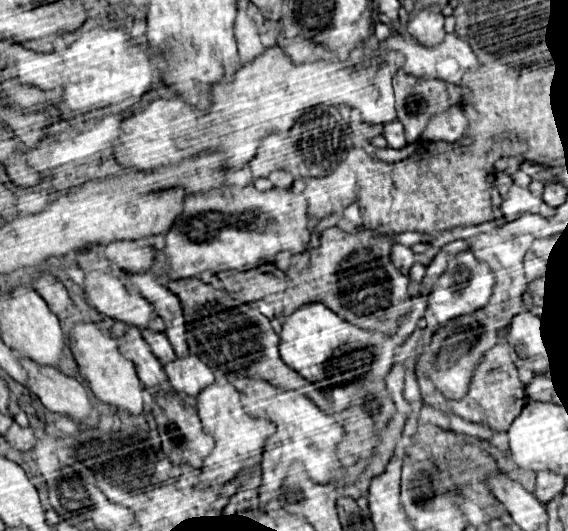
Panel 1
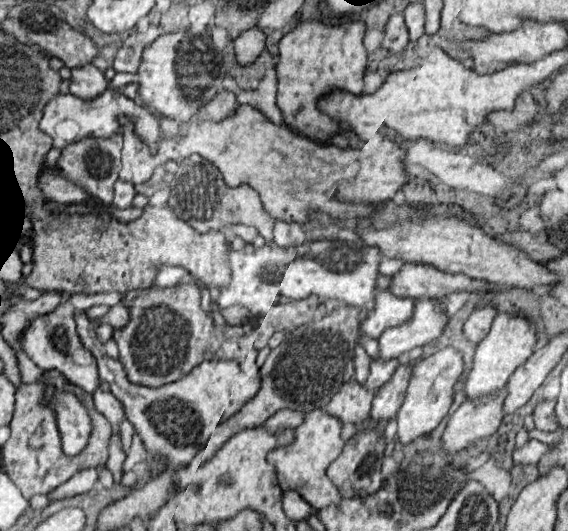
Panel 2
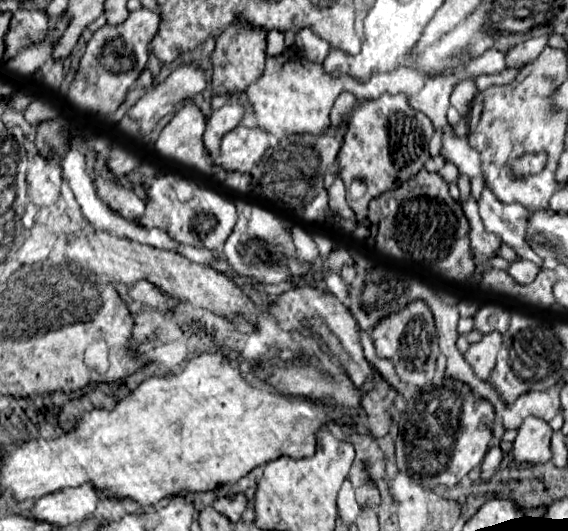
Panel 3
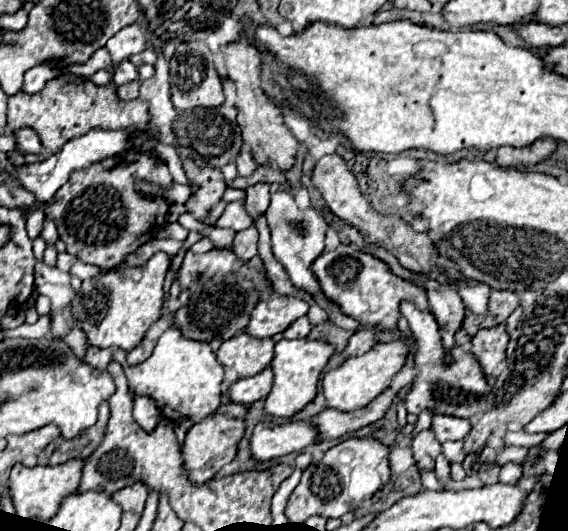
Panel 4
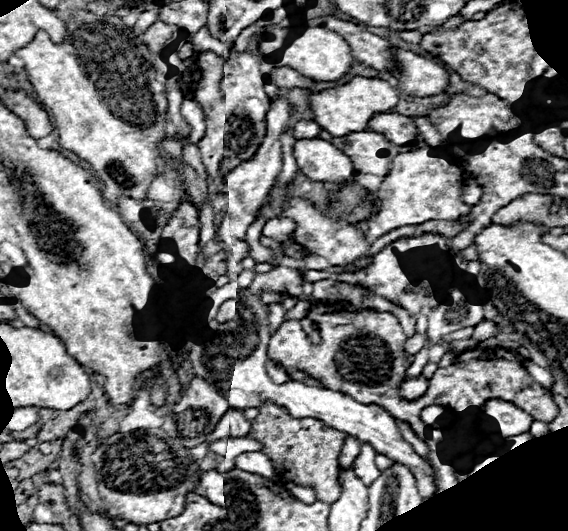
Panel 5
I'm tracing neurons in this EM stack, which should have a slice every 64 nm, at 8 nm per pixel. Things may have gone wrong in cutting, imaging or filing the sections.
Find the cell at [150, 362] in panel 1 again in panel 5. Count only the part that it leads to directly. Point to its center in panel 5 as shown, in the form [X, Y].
[399, 129]

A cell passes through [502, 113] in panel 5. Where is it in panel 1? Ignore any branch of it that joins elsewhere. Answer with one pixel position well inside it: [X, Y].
[182, 441]

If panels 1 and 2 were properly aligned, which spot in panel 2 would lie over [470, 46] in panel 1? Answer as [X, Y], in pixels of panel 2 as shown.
[42, 111]

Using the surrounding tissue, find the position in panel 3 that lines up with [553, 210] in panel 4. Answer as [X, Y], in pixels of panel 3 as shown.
[23, 364]

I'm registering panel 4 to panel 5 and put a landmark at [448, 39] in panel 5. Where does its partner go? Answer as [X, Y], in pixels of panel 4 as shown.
[273, 490]

